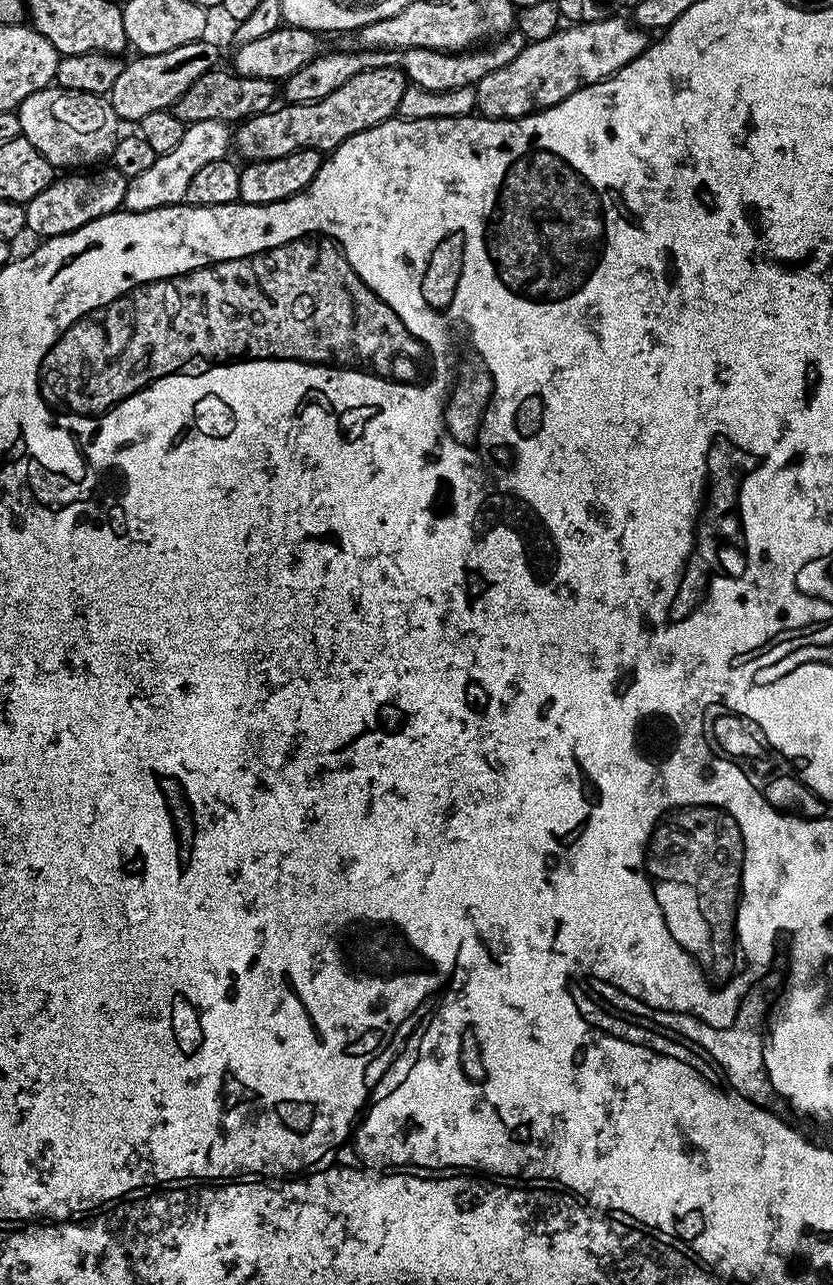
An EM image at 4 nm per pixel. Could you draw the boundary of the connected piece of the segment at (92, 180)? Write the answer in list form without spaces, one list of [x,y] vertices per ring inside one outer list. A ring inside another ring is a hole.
[[[100,166],[95,170],[76,170],[61,176],[64,177],[61,180],[60,177],[53,179],[52,184],[46,186],[46,190],[42,190],[42,194],[38,194],[24,205],[27,231],[40,236],[36,238],[61,236],[78,230],[106,214],[117,211],[126,198],[129,177],[123,176],[117,168]],[[72,174],[73,176],[68,176]]]

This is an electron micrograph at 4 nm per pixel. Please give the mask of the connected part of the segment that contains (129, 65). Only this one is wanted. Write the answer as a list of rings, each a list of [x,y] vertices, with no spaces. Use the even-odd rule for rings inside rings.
[[[205,38],[186,42],[186,46],[166,50],[166,54],[137,55],[136,60],[129,59],[110,93],[110,111],[116,119],[120,122],[138,122],[146,118],[146,114],[154,114],[154,110],[171,109],[174,101],[182,98],[182,94],[186,94],[186,90],[190,90],[190,86],[194,86],[202,74],[212,71],[221,63],[220,52],[210,40]]]

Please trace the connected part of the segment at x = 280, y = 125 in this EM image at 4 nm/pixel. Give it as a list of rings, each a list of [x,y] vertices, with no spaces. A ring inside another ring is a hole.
[[[367,68],[354,74],[350,82],[342,82],[326,98],[309,104],[285,103],[284,108],[276,106],[248,117],[235,129],[235,151],[240,151],[239,159],[244,162],[286,158],[286,154],[299,148],[313,148],[327,154],[346,142],[346,138],[393,119],[399,113],[402,94],[406,94],[408,87],[410,81],[400,68]]]

